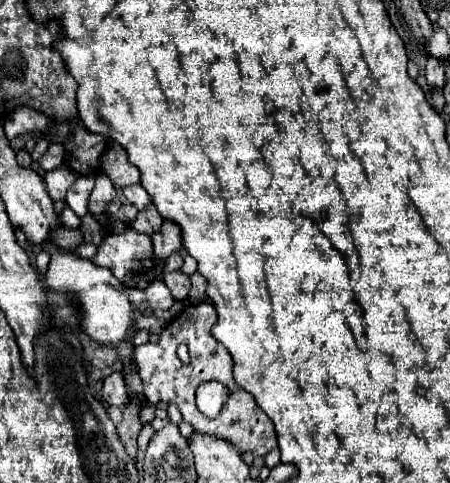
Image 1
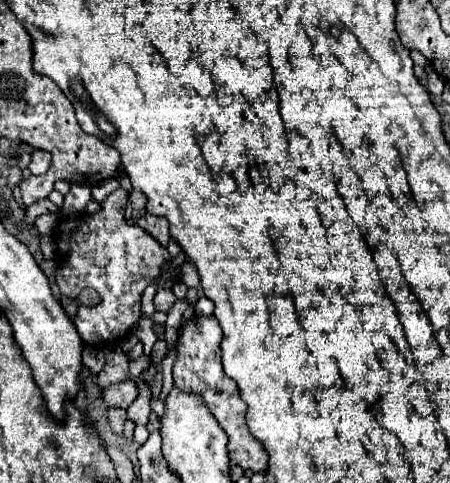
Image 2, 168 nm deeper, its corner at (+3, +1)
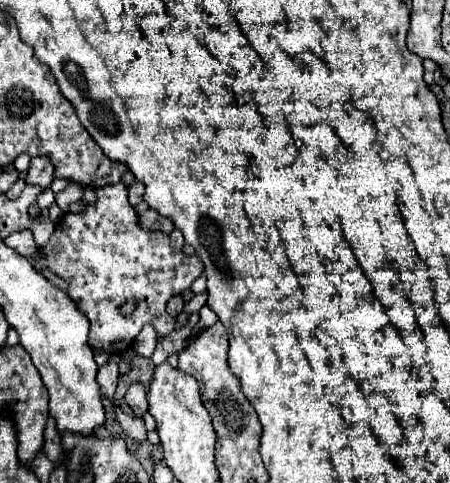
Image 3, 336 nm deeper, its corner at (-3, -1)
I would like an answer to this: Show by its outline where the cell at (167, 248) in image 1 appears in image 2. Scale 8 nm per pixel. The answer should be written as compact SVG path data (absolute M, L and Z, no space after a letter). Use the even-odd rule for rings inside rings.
M145 214L143 218L137 218L135 224L141 226L145 232L149 232L153 238L157 238L157 242L161 242L161 246L167 246L169 222L165 218L153 216L153 214Z

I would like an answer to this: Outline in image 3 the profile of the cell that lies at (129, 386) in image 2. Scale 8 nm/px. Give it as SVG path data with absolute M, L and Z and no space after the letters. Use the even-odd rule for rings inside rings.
M131 384L129 390L125 392L125 402L133 408L137 416L143 416L147 412L147 392L143 384Z

